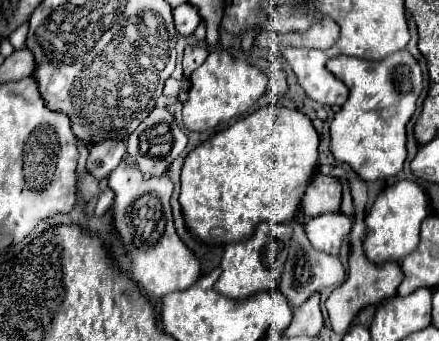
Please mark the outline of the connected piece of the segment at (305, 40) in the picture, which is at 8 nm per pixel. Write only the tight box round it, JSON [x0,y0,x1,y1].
[277,16,341,50]

